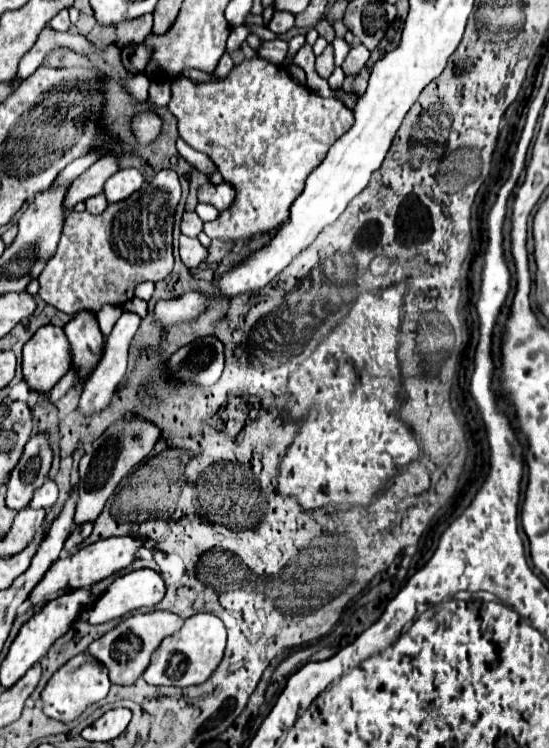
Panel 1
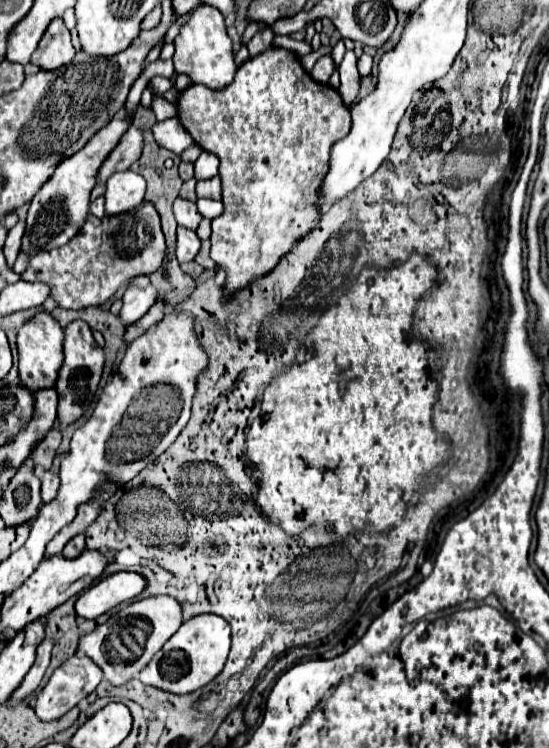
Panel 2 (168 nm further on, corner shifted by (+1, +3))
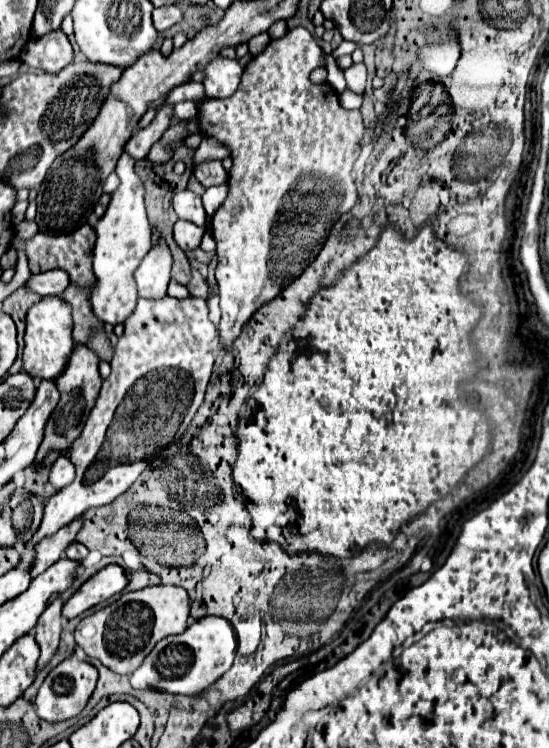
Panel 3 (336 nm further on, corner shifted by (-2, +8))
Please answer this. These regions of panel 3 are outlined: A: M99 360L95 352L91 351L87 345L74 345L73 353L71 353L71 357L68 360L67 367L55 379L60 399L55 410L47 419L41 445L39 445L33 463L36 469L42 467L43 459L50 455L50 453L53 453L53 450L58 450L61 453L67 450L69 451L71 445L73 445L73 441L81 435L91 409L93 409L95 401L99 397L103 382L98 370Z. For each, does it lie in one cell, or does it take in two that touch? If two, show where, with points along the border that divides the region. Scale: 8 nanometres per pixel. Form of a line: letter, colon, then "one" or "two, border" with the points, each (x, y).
A: one

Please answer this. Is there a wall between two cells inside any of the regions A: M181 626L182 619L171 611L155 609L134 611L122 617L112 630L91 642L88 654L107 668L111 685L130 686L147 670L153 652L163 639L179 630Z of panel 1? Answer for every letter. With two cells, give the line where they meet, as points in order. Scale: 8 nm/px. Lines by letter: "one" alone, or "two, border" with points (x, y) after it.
A: one

